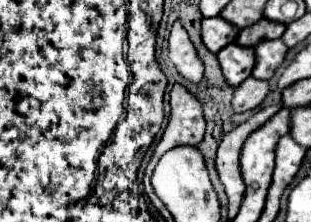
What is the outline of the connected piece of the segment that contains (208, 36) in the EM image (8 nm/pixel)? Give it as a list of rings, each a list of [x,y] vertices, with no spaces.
[[[221,17],[201,21],[201,39],[211,53],[219,53],[225,45],[235,43],[239,29]]]

